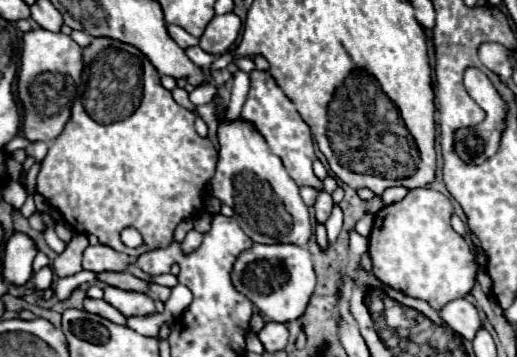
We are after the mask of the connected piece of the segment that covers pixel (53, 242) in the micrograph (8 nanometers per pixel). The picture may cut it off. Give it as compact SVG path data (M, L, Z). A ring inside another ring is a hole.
M44 214L44 222L46 222L46 226L48 226L48 230L44 232L44 238L46 238L46 244L56 252L56 254L60 254L60 252L64 252L64 248L66 248L66 242L64 240L60 240L58 236L56 236L56 232L54 232L54 220L48 216L48 214Z

